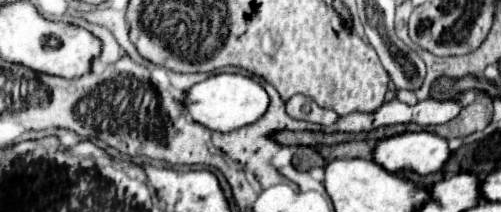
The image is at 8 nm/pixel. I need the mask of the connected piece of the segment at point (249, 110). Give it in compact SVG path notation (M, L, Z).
M214 74L214 76L208 76L206 80L194 84L186 92L184 110L194 118L194 122L198 122L210 130L230 132L230 130L256 122L268 108L268 102L270 102L268 94L252 78L242 76L242 74Z

